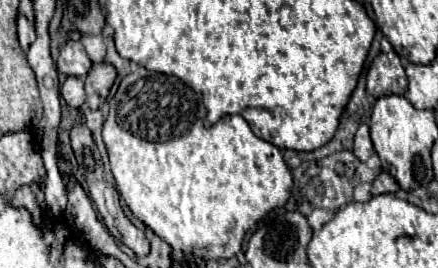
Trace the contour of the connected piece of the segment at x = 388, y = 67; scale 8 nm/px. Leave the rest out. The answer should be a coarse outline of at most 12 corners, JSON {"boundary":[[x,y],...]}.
{"boundary":[[393,50],[369,66],[367,94],[403,94],[407,76]]}

